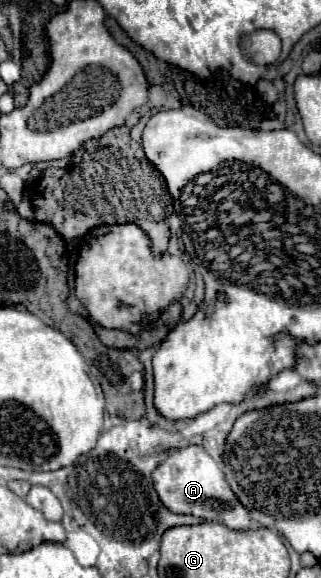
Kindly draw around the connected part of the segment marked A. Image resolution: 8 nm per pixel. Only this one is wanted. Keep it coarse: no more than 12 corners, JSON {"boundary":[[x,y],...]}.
{"boundary":[[202,446],[170,452],[154,470],[168,510],[252,528]]}

